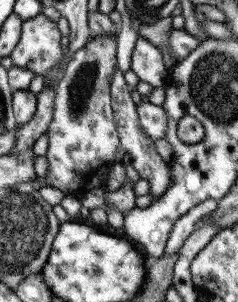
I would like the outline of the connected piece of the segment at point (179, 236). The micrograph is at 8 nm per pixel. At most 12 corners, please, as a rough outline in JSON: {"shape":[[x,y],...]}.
{"shape":[[205,199],[181,215],[169,230],[163,254],[177,252],[200,220],[217,209]]}

